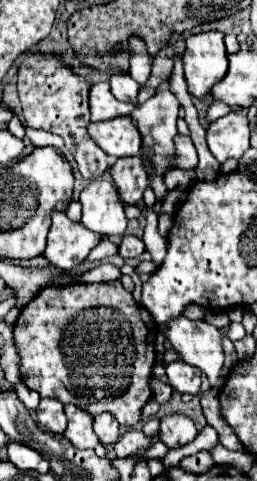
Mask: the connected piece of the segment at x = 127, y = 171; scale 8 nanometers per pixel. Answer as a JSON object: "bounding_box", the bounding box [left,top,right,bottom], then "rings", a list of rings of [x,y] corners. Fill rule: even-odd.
{"bounding_box":[111,157,147,205],"rings":[[[123,157],[117,159],[111,167],[111,177],[117,185],[123,203],[135,205],[143,201],[143,193],[147,189],[147,173],[139,157]]]}

